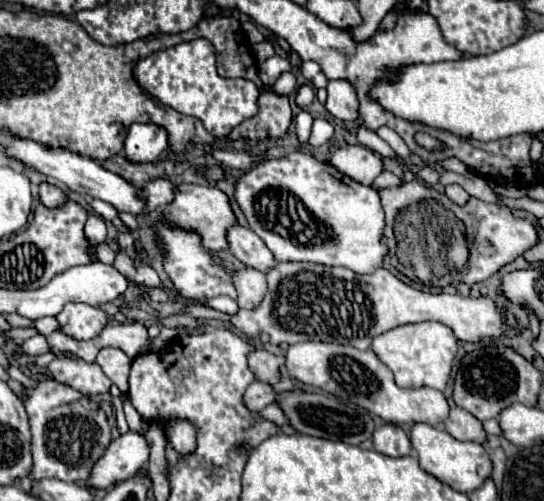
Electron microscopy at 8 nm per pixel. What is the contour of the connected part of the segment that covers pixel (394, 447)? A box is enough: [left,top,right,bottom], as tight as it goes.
[372,424,412,456]

